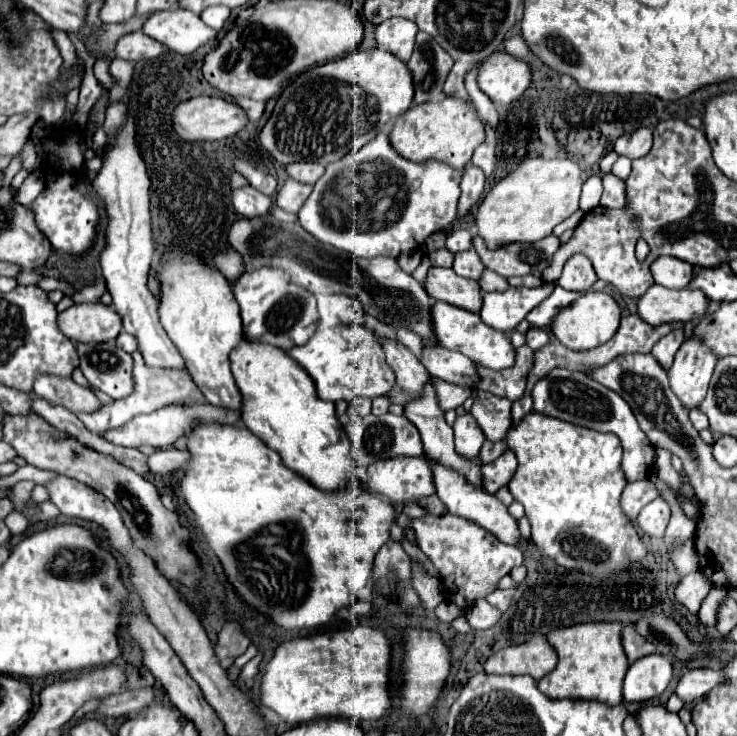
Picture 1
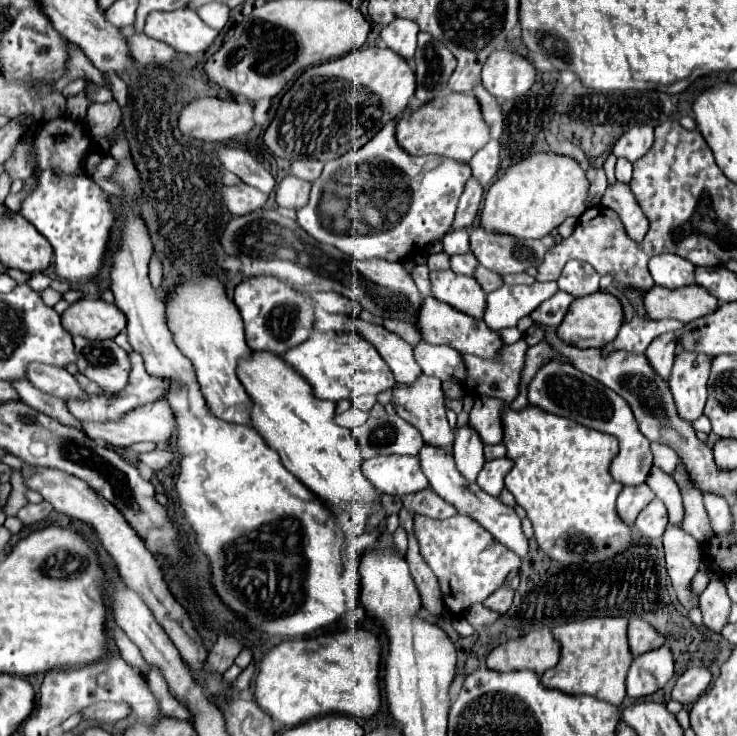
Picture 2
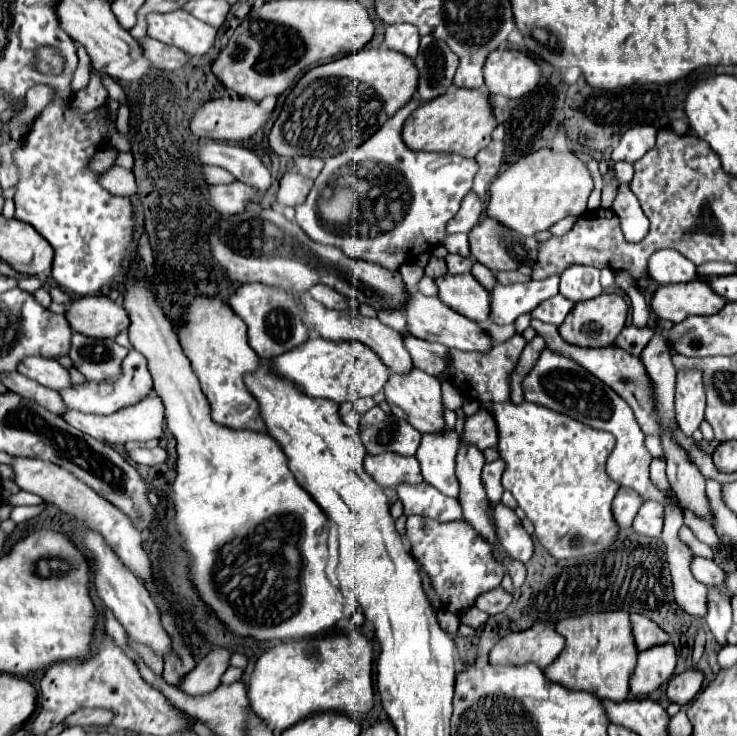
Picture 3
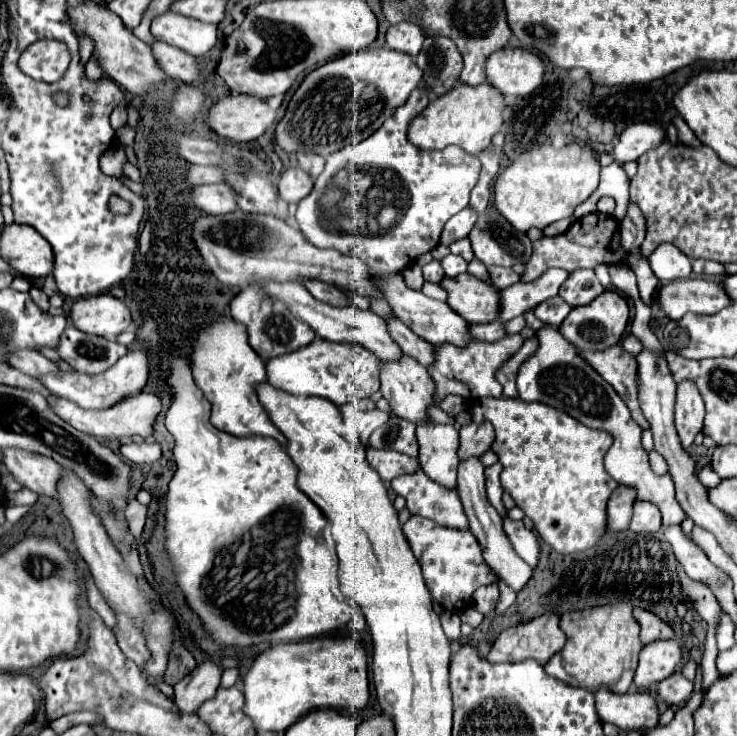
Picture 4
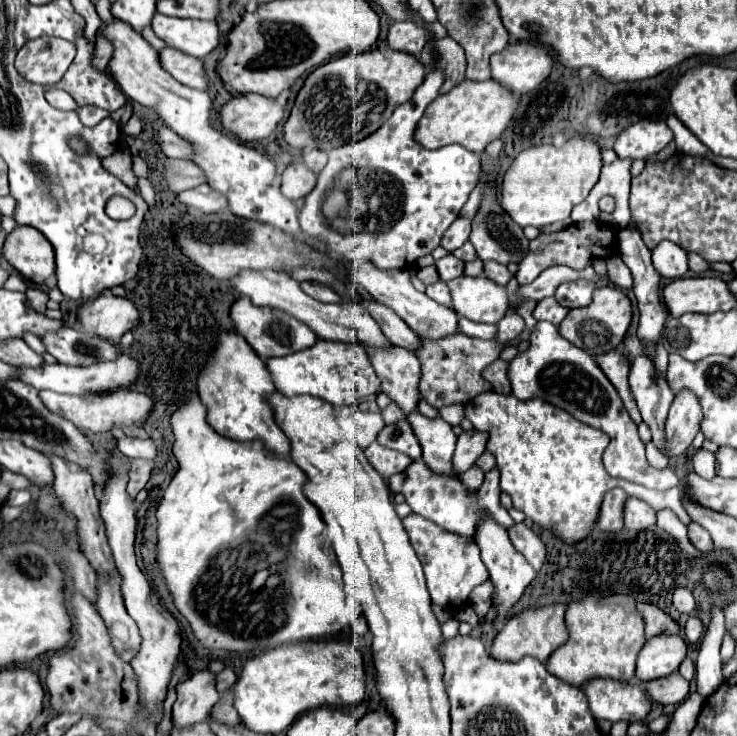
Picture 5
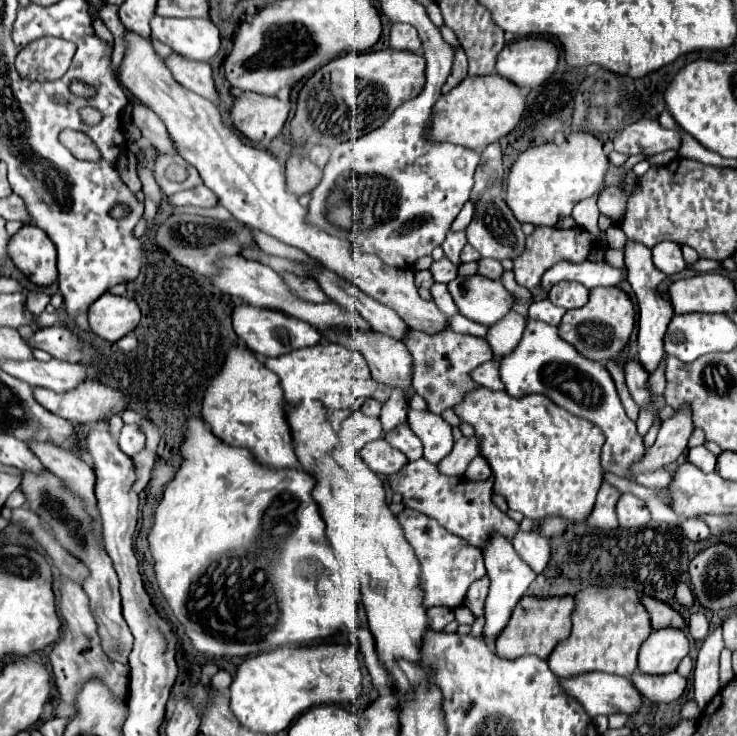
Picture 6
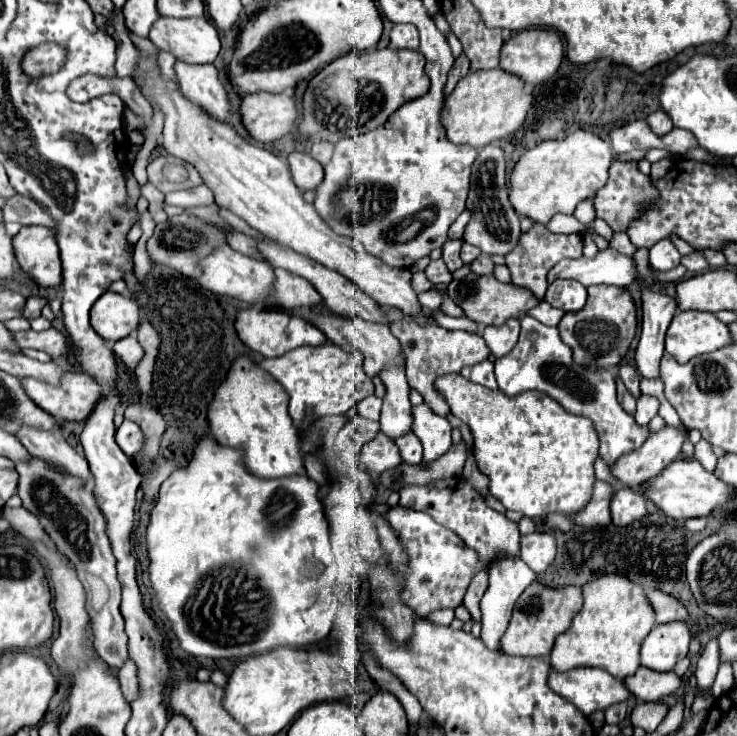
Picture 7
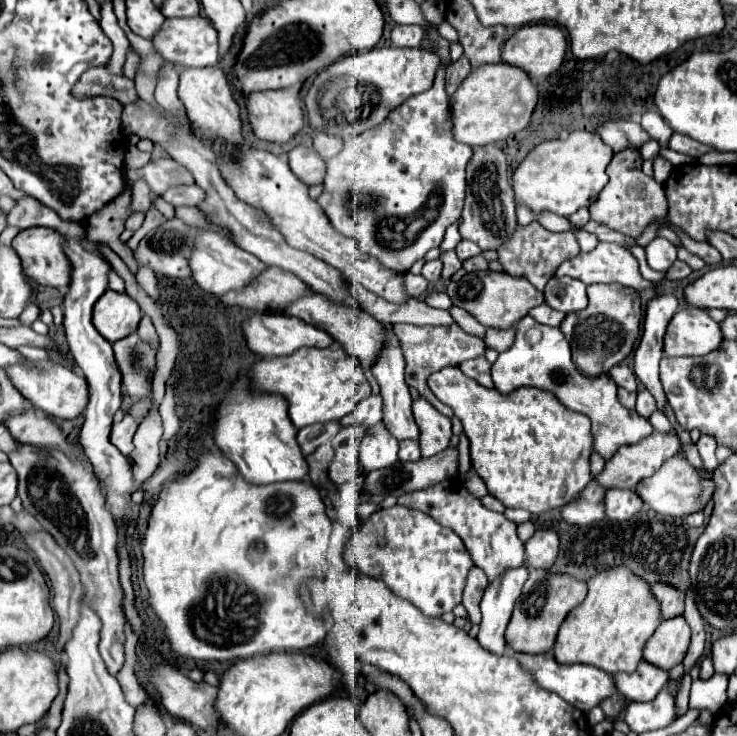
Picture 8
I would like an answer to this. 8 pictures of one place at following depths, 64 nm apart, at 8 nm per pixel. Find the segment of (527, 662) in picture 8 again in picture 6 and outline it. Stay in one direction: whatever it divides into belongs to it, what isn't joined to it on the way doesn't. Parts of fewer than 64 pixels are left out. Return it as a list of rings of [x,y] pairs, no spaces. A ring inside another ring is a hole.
[[[586,672],[560,678],[560,686],[568,696],[578,700],[592,718],[614,712],[632,714],[640,708],[640,694],[628,678],[604,672]]]

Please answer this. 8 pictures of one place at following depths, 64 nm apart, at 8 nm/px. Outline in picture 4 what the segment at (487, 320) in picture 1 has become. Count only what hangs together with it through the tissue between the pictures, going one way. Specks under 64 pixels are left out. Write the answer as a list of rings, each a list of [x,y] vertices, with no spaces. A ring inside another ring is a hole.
[[[550,268],[546,270],[540,278],[522,284],[516,282],[516,286],[510,286],[508,290],[500,290],[500,322],[512,320],[520,314],[524,314],[528,308],[538,306],[540,302],[554,298],[558,294],[558,286],[566,282],[570,272],[560,270],[560,268]]]

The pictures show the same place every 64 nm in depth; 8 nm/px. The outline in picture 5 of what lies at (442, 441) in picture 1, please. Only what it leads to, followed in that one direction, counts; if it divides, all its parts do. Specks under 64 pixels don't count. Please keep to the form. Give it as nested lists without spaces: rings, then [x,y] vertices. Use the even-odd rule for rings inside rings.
[[[360,344],[370,358],[376,376],[382,382],[382,392],[386,392],[402,410],[410,414],[416,410],[420,400],[418,394],[418,380],[420,380],[420,362],[414,352],[402,346],[388,346],[388,348],[372,348]]]

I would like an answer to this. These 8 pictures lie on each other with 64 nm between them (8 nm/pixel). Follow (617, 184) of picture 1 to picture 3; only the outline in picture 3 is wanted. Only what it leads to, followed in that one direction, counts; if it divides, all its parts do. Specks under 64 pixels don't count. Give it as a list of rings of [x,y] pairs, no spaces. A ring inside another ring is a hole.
[[[622,184],[612,210],[620,218],[620,226],[626,242],[640,242],[648,234],[648,218],[644,216],[638,198],[630,192],[628,184]]]

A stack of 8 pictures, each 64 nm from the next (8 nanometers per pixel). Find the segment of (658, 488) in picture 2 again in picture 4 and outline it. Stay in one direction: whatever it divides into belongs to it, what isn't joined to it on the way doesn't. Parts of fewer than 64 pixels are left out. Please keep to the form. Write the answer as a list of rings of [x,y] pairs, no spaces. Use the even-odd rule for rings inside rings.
[[[650,450],[650,466],[652,466],[652,470],[656,472],[656,474],[666,474],[668,472],[668,464],[664,462],[664,458],[662,456],[658,456],[654,450]]]

